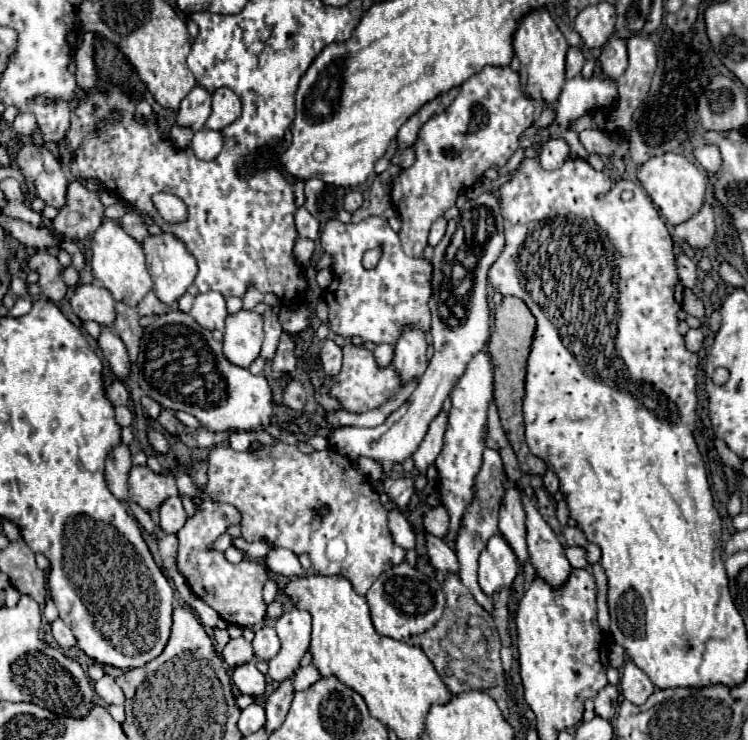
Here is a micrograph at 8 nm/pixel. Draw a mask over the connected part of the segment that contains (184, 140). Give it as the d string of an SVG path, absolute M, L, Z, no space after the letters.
M174 122L172 124L172 130L170 130L170 140L178 146L178 148L186 148L194 138L194 130L192 128L178 128L178 124Z

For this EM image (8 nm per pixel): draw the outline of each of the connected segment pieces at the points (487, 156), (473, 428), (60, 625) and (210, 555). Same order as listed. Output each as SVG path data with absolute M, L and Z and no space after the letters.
M486 66L480 74L472 76L460 86L460 94L440 116L430 118L422 126L420 138L412 146L416 150L416 162L414 166L402 170L392 186L392 202L402 222L398 236L406 256L416 256L416 258L422 256L424 248L428 246L428 232L432 222L444 216L444 212L456 204L456 198L462 194L462 190L474 186L482 178L484 170L492 166L502 168L508 162L508 158L520 148L518 140L522 132L532 126L532 122L542 114L542 110L544 110L542 102L530 100L520 92L520 78L516 72L512 72L508 66L506 68Z
M480 350L472 356L472 360L466 366L466 372L456 380L456 384L450 392L450 400L452 400L452 410L448 416L444 446L442 446L440 456L436 458L442 504L450 512L450 534L446 540L454 540L456 530L460 528L462 512L472 500L474 476L478 474L478 470L482 466L486 416L488 416L488 406L494 400L494 364L492 364L492 356L486 350Z
M56 620L52 622L52 634L54 634L54 640L64 648L64 650L70 650L78 644L76 636L72 634L72 630L62 622L62 620Z
M192 460L188 462L188 474L196 486L196 496L202 500L194 512L184 524L182 530L178 530L178 556L176 556L176 568L178 572L188 580L192 592L204 600L210 608L214 608L228 624L238 624L242 628L262 624L266 620L266 602L262 598L264 582L268 580L268 570L264 562L260 560L242 560L240 564L232 564L226 560L224 552L216 552L212 548L214 540L224 534L230 526L240 524L240 512L226 502L216 502L206 496L206 476L208 464L206 460Z

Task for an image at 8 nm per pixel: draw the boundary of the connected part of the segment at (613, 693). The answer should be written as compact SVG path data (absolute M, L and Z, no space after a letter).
M608 684L606 688L602 688L598 692L598 696L594 698L594 706L596 706L596 714L606 718L606 720L612 720L614 714L616 714L616 698L618 698L618 688Z

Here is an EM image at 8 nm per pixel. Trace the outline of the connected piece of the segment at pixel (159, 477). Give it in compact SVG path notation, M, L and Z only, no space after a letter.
M146 464L132 466L128 476L128 496L136 504L140 504L146 512L156 510L166 498L178 496L178 488L174 482L174 472L170 476L152 472Z

